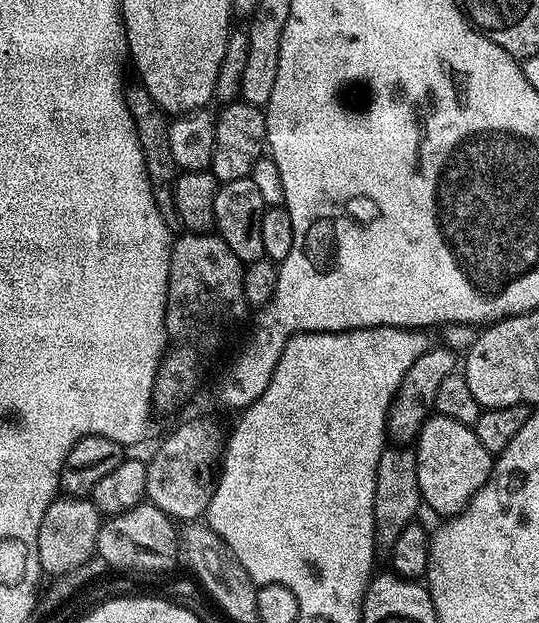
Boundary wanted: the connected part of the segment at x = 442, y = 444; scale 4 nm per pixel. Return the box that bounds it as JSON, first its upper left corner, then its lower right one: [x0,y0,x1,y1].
[413,414,492,518]

